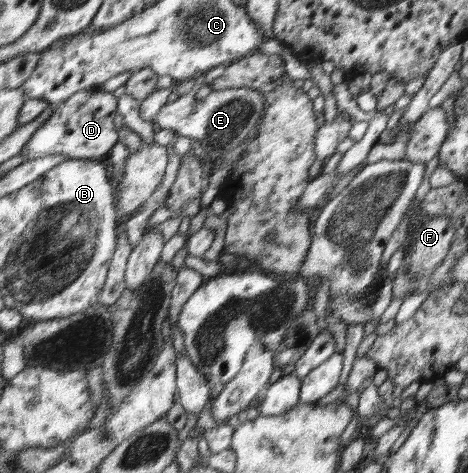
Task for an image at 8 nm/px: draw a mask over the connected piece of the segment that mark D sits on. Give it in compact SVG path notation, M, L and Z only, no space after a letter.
M100 85L82 89L58 103L51 118L37 129L33 137L21 149L25 159L63 154L69 159L104 161L110 149L119 141L114 121L118 99L112 93L100 90Z

